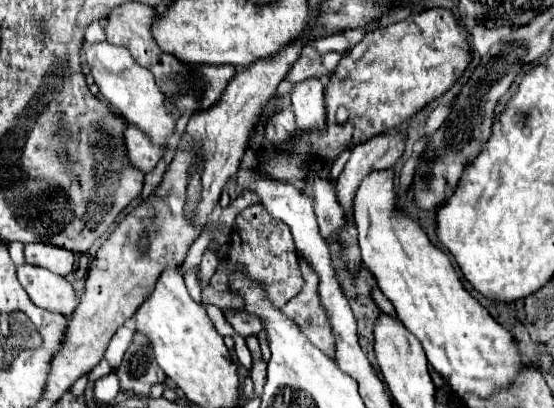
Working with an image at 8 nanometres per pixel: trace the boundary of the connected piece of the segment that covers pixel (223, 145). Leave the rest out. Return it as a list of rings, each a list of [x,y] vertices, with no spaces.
[[[294,39],[280,53],[244,67],[242,71],[238,71],[238,75],[230,79],[222,97],[210,109],[198,111],[190,117],[184,141],[198,139],[198,143],[202,141],[204,145],[202,151],[206,151],[206,163],[202,171],[202,201],[198,205],[198,215],[202,215],[202,219],[210,219],[210,213],[218,205],[226,181],[232,177],[232,173],[238,171],[240,161],[248,149],[250,135],[258,125],[266,103],[276,95],[278,83],[286,77],[292,63],[298,59],[302,47],[304,47],[304,39]]]

